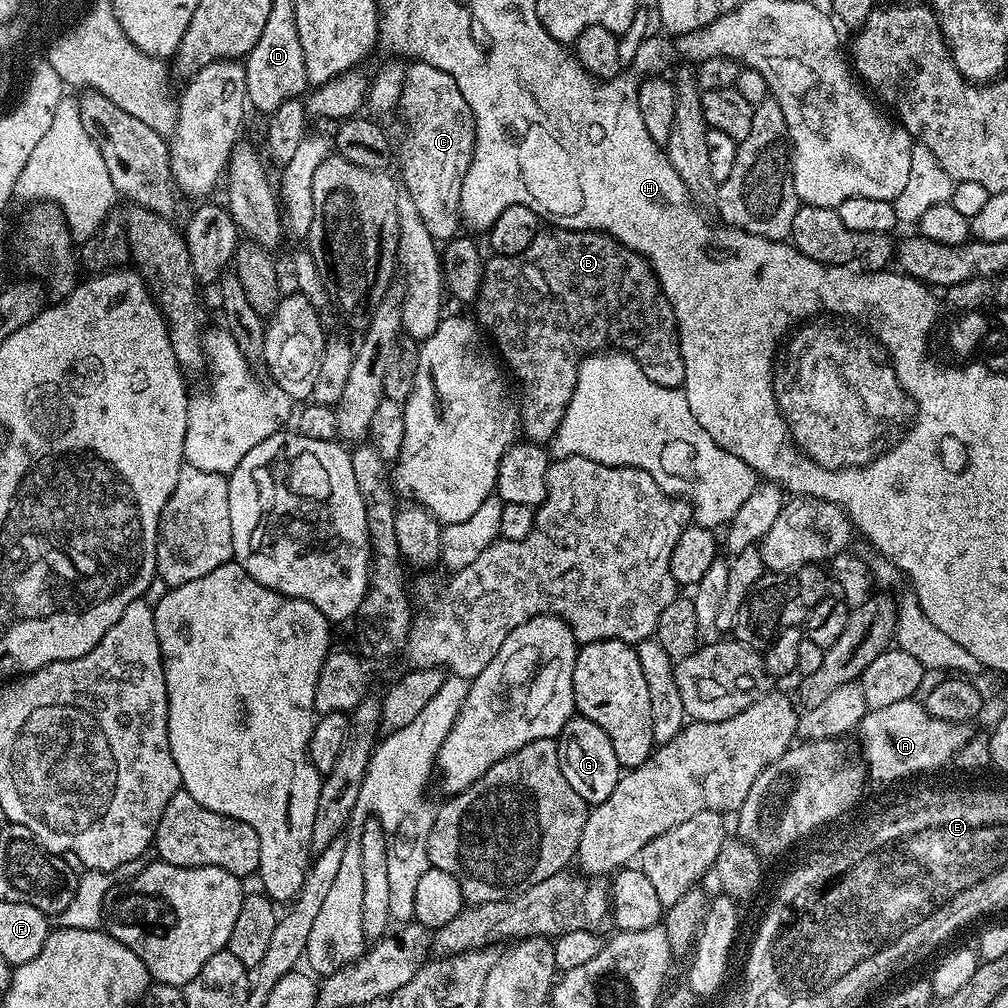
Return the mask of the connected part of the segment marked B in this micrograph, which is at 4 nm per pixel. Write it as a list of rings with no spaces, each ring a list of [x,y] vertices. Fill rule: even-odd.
[[[549,227],[540,231],[522,254],[489,255],[484,265],[482,286],[474,301],[475,308],[475,319],[490,340],[492,335],[491,343],[499,359],[514,380],[516,375],[520,432],[525,441],[534,444],[544,446],[556,437],[585,356],[605,350],[623,350],[636,359],[642,374],[646,374],[650,382],[658,382],[658,386],[680,388],[686,378],[676,319],[656,275],[644,257],[606,232],[575,232],[572,228]]]

